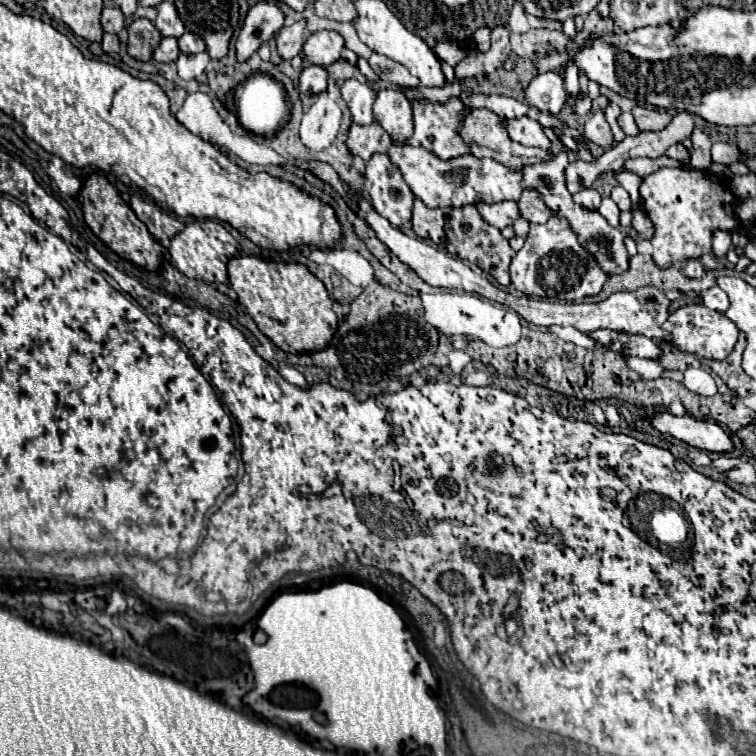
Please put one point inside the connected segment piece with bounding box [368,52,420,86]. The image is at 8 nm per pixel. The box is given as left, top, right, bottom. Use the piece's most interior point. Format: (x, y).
(387, 69)

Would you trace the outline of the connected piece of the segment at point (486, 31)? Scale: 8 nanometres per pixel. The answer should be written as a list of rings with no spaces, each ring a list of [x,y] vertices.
[[[482,26],[482,28],[478,28],[478,30],[476,30],[474,40],[476,40],[476,44],[478,44],[478,50],[480,50],[480,52],[490,50],[490,32],[492,32],[492,28],[488,28],[488,26]]]

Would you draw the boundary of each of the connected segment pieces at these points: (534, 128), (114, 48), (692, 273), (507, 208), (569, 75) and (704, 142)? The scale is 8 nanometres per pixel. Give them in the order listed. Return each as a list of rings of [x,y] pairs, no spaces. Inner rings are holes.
[[[528,116],[514,118],[510,120],[510,124],[506,124],[506,130],[514,142],[528,148],[540,148],[544,152],[550,152],[550,140],[536,120],[530,120]]]
[[[104,34],[102,36],[102,50],[106,54],[112,54],[112,52],[118,52],[120,50],[120,42],[118,42],[118,36],[116,34]]]
[[[688,260],[686,266],[684,266],[684,274],[686,274],[688,278],[702,278],[704,272],[706,272],[706,270],[702,268],[700,260]]]
[[[506,200],[506,202],[496,202],[496,204],[478,204],[476,206],[480,210],[480,216],[496,228],[506,228],[512,226],[514,220],[520,216],[518,214],[518,204],[514,200]]]
[[[571,61],[567,63],[564,76],[564,87],[567,94],[567,101],[570,99],[575,100],[579,91],[579,74],[577,66]]]
[[[698,128],[692,130],[692,136],[690,138],[692,138],[692,146],[694,146],[694,152],[690,156],[690,166],[692,168],[698,168],[698,170],[710,168],[710,164],[712,164],[712,142],[710,142],[710,138],[702,130],[698,130]]]

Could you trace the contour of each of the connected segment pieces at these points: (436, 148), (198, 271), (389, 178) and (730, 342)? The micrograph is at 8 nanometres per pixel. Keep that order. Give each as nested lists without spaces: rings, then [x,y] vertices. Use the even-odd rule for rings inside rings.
[[[412,102],[414,108],[414,136],[406,142],[410,146],[428,146],[438,158],[456,158],[462,154],[468,154],[468,146],[464,146],[464,140],[460,134],[456,134],[456,126],[460,126],[464,102],[446,102],[444,106],[432,106],[432,102]]]
[[[196,220],[188,224],[180,234],[170,240],[170,256],[172,264],[188,278],[204,280],[208,284],[224,284],[228,282],[226,266],[228,260],[238,256],[238,242],[230,236],[230,232],[216,220]]]
[[[374,154],[366,162],[364,188],[370,194],[372,208],[394,228],[410,222],[414,194],[386,154]]]
[[[688,304],[688,306],[674,310],[668,316],[668,320],[662,324],[662,328],[672,336],[670,342],[678,350],[696,354],[698,358],[710,358],[710,360],[724,360],[732,352],[732,348],[738,340],[736,324],[732,320],[724,318],[724,314],[706,308],[704,304]]]

